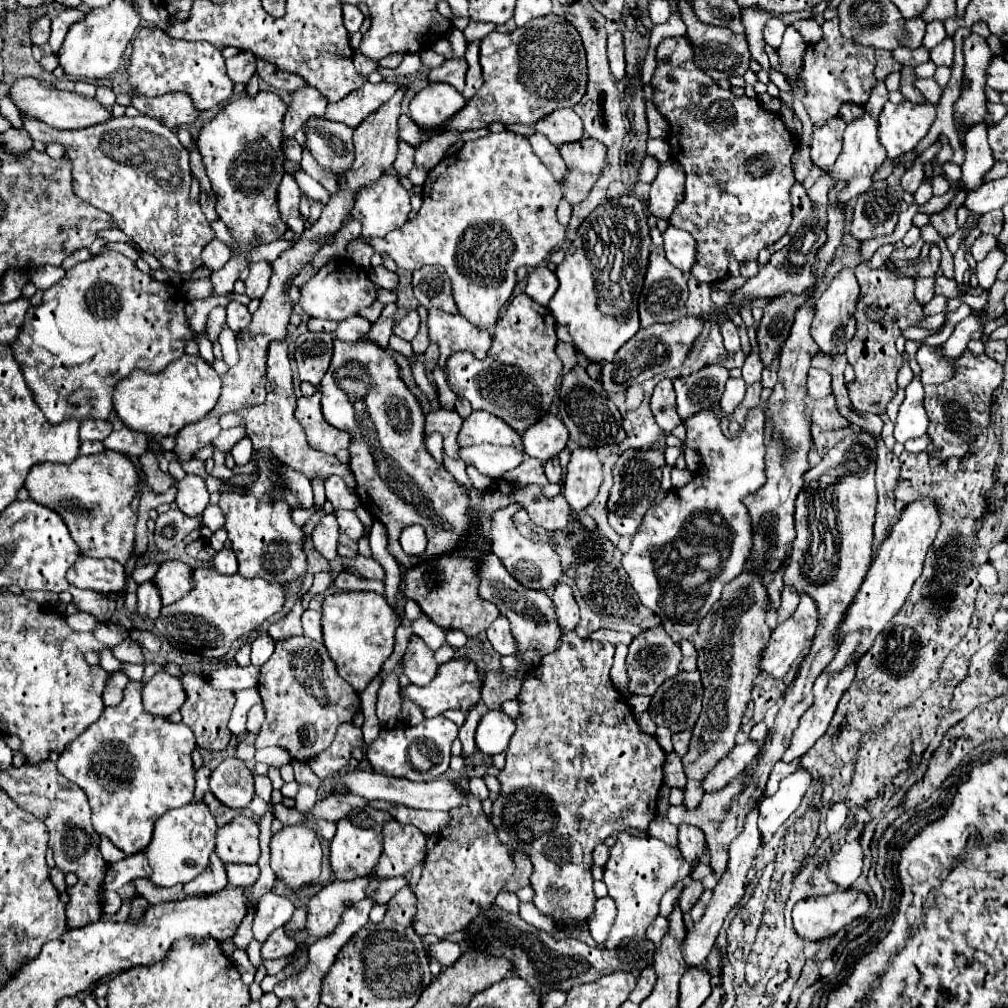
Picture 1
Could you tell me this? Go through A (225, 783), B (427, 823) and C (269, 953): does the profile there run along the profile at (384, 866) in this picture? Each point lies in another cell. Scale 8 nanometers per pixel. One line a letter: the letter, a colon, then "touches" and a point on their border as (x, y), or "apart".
A: apart
B: touches (411, 825)
C: apart

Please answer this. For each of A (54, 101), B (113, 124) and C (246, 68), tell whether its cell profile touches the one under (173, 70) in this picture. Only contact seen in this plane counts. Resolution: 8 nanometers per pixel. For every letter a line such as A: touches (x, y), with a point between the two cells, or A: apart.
A: apart
B: apart
C: touches (227, 72)

